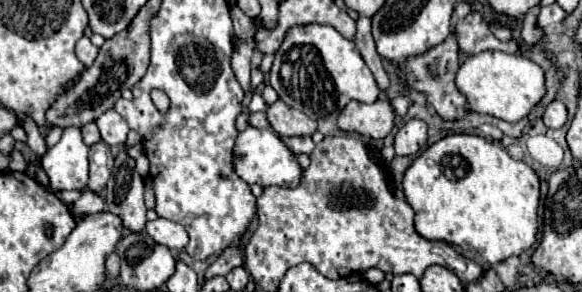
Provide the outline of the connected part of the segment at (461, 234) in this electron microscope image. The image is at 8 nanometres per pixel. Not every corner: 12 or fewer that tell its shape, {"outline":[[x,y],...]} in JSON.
{"outline":[[447,135],[405,171],[421,237],[493,267],[537,241],[539,177]]}

